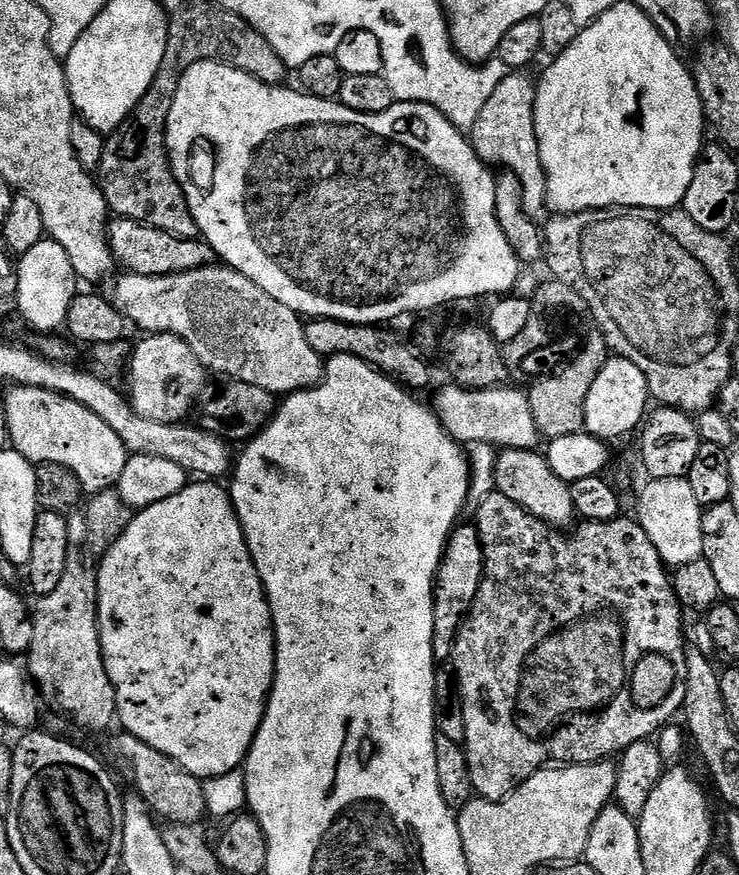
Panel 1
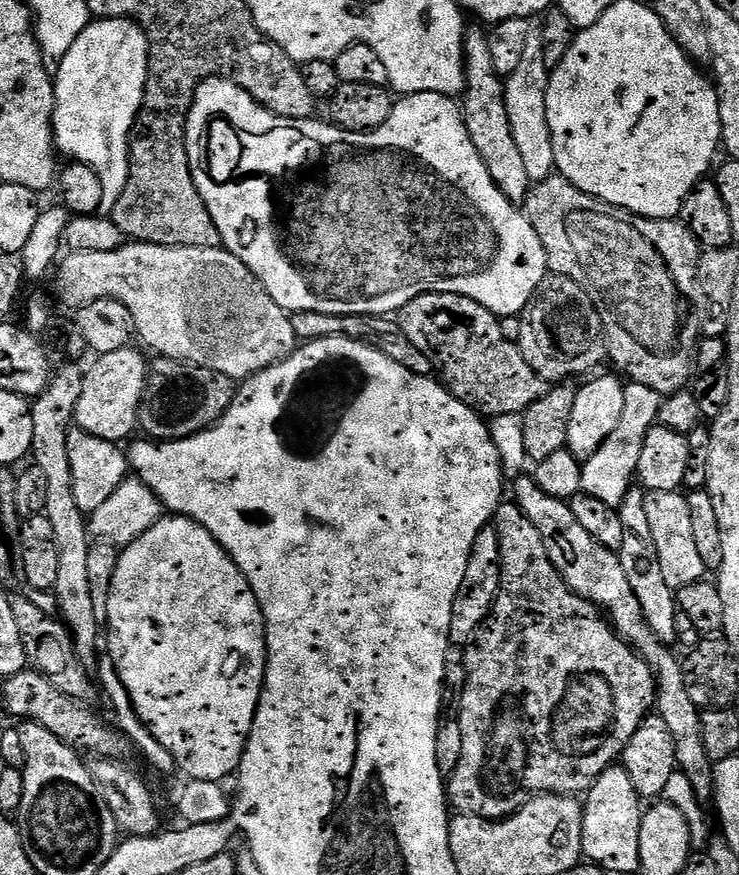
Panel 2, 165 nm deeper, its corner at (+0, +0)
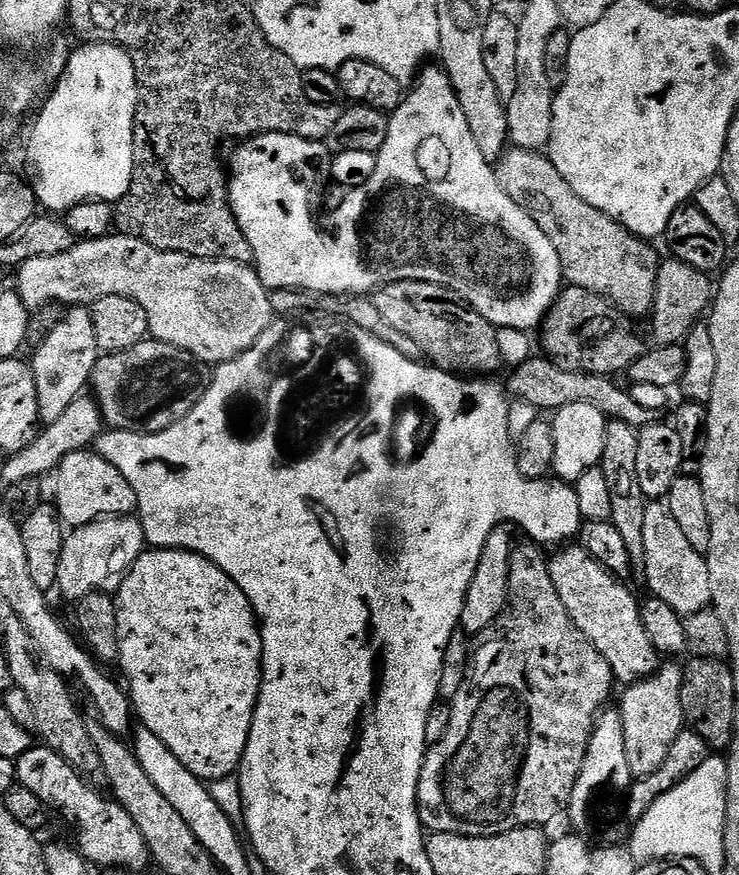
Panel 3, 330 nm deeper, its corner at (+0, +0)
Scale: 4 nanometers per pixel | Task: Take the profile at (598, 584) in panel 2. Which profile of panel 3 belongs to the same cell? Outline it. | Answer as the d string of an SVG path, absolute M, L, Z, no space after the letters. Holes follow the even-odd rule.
M564 546L559 549L560 552L556 557L548 560L548 568L550 577L553 578L554 586L558 590L558 594L565 603L566 610L572 618L576 626L588 636L590 642L597 647L605 656L607 662L613 667L616 674L629 672L632 678L643 678L651 676L658 667L658 651L653 644L650 634L647 633L646 626L642 620L640 609L641 601L636 601L636 596L623 584L619 575L608 571L604 565L596 561L589 554L587 548L577 546L577 548L568 548L572 546Z

